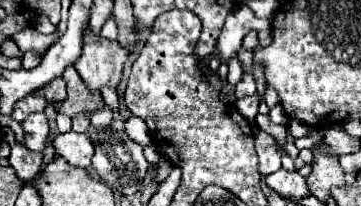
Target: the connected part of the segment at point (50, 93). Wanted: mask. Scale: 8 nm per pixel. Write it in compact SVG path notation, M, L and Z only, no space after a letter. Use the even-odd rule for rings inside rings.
M55 78L51 80L51 84L43 86L41 90L35 92L37 96L43 96L47 102L53 102L53 104L59 104L63 100L67 100L67 92L65 92L65 80L63 78Z

